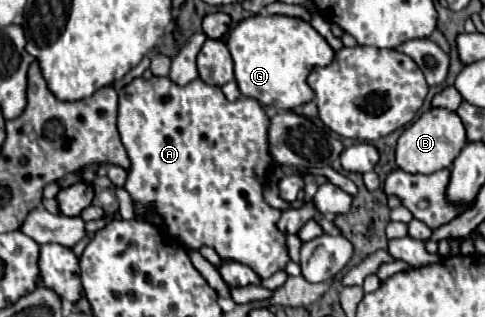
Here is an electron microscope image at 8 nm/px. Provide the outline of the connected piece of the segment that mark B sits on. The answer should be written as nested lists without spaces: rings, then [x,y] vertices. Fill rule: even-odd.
[[[433,107],[425,111],[413,125],[409,125],[401,137],[397,139],[395,149],[395,161],[397,167],[407,173],[435,173],[439,169],[451,167],[455,157],[461,153],[461,149],[467,145],[467,133],[463,129],[463,123],[455,111]]]

